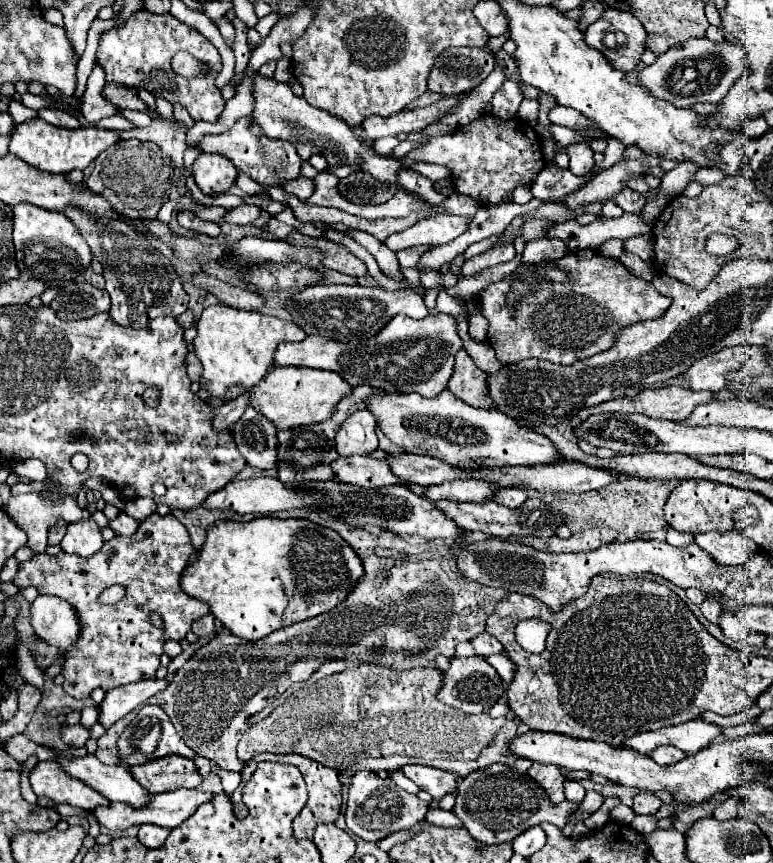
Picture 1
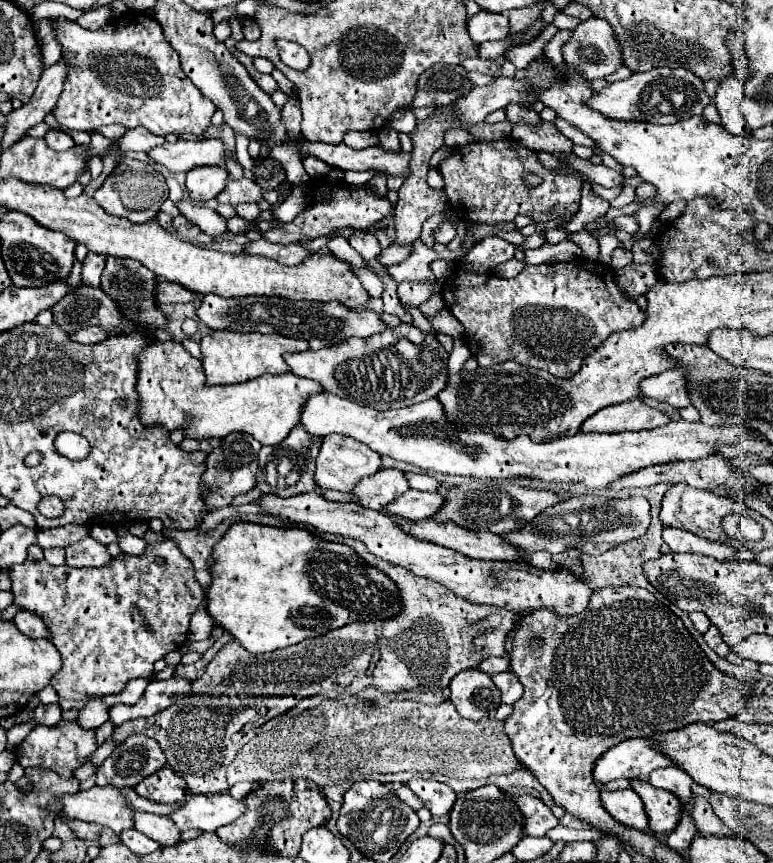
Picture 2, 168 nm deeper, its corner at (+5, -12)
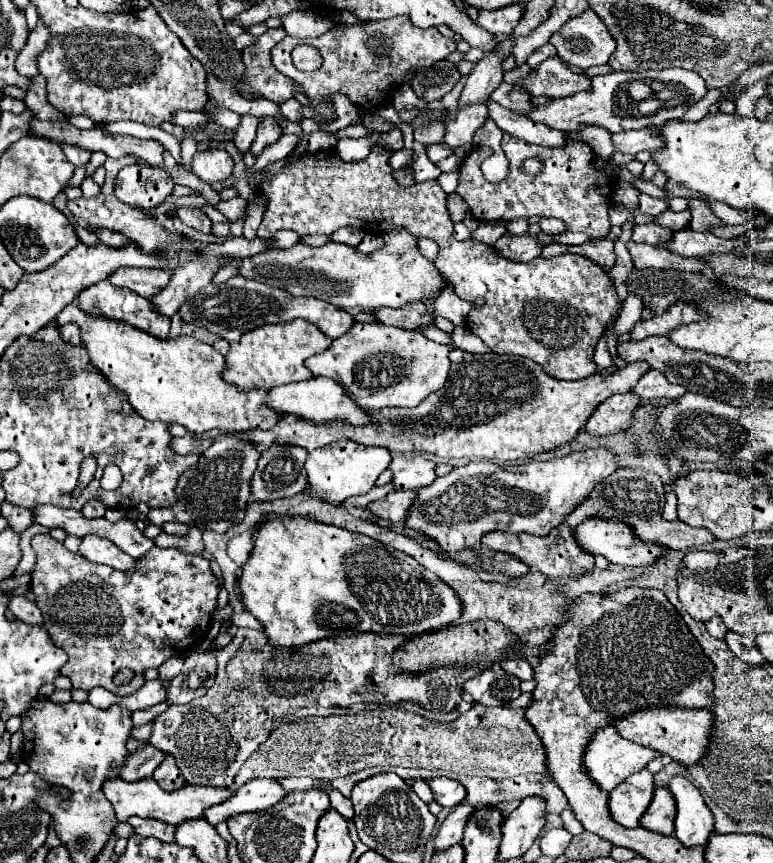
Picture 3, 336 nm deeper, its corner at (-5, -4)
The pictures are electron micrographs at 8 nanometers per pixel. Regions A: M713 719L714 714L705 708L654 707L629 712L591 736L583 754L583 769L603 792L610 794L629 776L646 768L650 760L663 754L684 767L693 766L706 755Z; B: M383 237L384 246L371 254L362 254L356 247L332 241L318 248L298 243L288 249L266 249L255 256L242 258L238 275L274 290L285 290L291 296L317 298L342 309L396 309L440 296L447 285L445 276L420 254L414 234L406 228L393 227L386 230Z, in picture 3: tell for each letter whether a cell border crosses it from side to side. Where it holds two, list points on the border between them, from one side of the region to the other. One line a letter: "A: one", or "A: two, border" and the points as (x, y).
A: two, border (610, 725), (624, 738), (650, 747), (660, 755)
B: one

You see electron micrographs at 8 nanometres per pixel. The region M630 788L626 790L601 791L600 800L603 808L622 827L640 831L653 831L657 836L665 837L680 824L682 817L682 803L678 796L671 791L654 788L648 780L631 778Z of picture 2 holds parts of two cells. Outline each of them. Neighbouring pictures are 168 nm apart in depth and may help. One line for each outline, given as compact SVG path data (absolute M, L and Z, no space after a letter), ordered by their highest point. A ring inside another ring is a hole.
M631 778L630 788L635 791L645 805L649 828L657 836L665 837L680 824L682 803L671 791L654 788L648 780Z
M633 789L601 791L600 800L605 811L622 827L650 831L645 805Z

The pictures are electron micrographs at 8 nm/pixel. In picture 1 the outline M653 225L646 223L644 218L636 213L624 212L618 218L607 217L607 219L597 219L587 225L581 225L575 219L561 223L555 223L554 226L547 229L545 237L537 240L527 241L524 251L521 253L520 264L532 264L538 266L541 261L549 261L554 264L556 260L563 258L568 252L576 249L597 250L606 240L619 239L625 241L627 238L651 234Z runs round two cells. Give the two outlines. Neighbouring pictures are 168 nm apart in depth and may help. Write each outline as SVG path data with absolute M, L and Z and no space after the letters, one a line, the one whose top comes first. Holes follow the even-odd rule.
M624 212L618 218L597 219L585 226L579 224L575 219L555 223L554 226L547 229L545 238L559 238L570 251L597 250L606 240L625 241L627 238L651 234L651 232L653 232L653 225L646 223L641 215Z
M537 238L537 240L526 242L524 251L521 253L520 264L538 266L541 261L549 261L554 264L556 260L563 258L568 252L570 249L559 238Z

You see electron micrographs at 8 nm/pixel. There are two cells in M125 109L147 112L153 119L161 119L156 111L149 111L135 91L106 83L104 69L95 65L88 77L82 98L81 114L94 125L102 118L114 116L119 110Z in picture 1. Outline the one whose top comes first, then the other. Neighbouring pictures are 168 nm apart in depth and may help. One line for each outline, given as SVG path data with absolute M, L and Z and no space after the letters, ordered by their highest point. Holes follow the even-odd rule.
M95 65L92 73L88 77L86 90L84 92L81 104L81 114L94 125L108 116L114 116L119 113L119 108L103 98L102 89L106 85L105 72L103 68Z
M107 83L102 89L103 98L108 103L114 104L119 110L137 110L147 112L153 119L161 119L156 111L149 111L143 100L138 97L135 91L127 90L126 87L117 87L114 84Z

